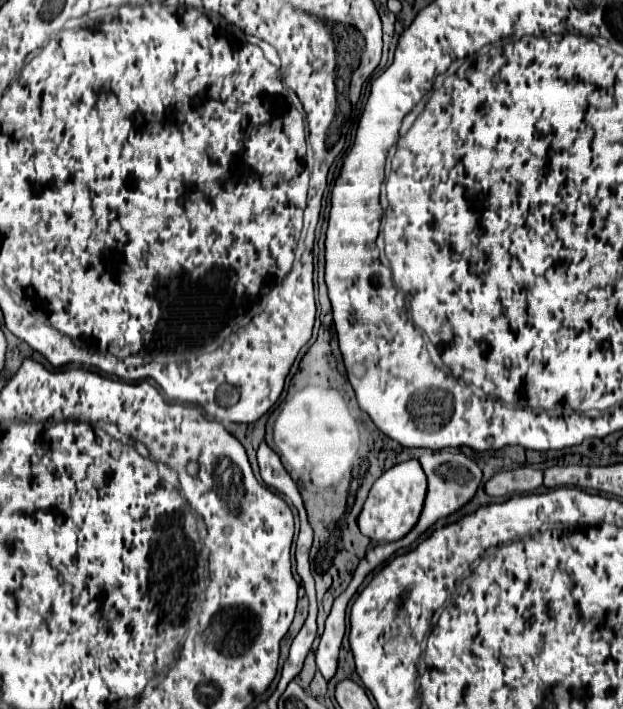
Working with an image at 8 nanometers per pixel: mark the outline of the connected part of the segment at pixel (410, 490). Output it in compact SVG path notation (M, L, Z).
M417 459L399 463L385 471L369 491L363 511L359 515L359 529L375 543L389 543L403 539L419 521L427 495L427 475Z

